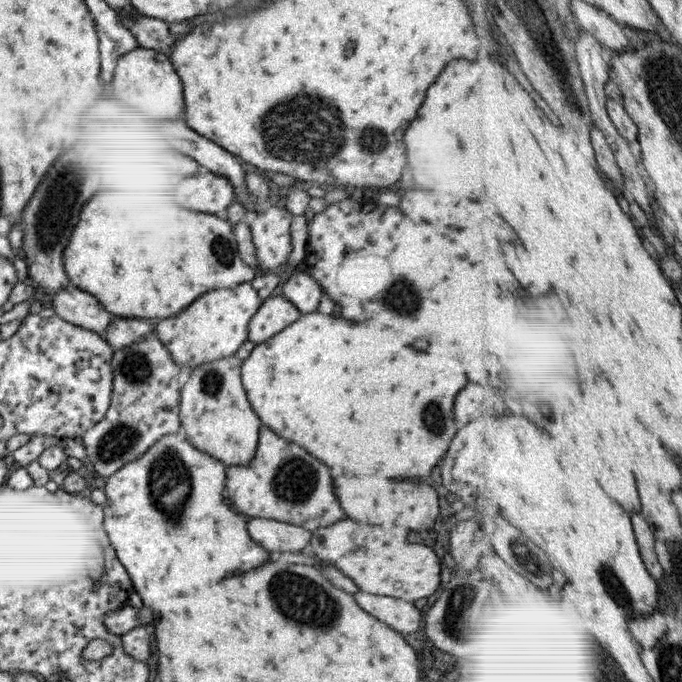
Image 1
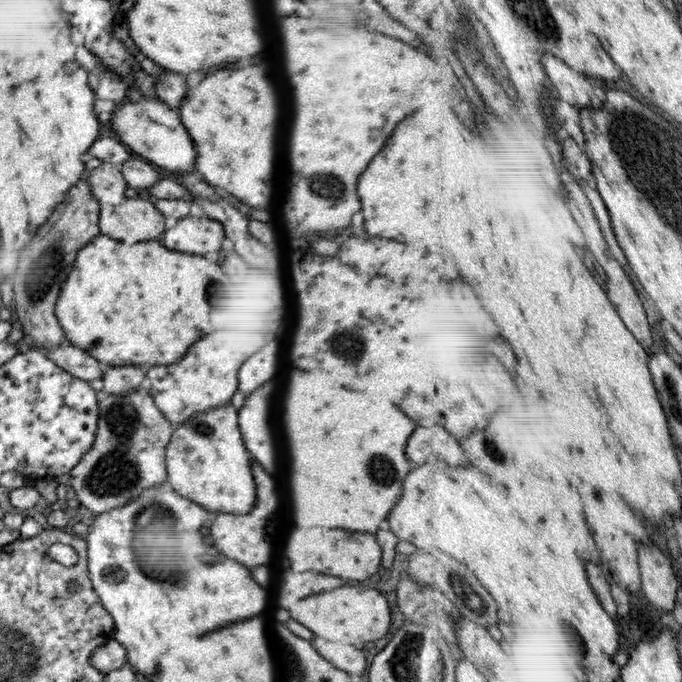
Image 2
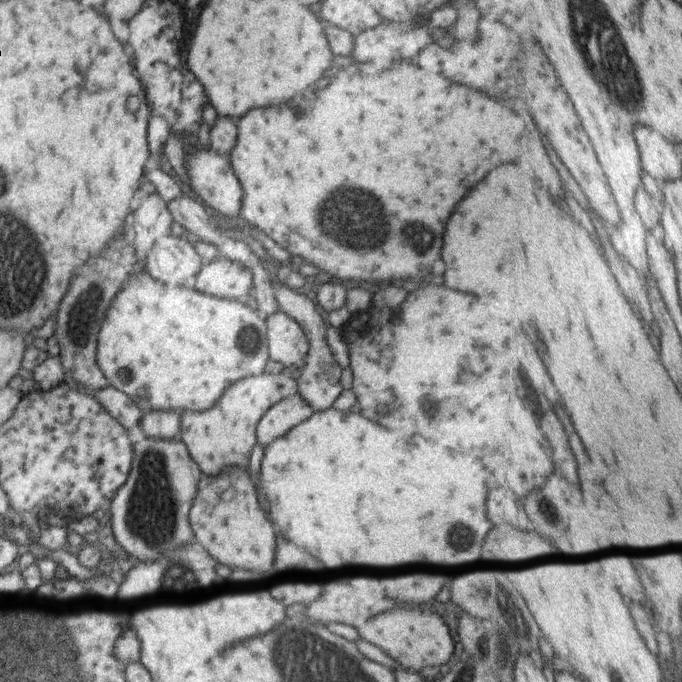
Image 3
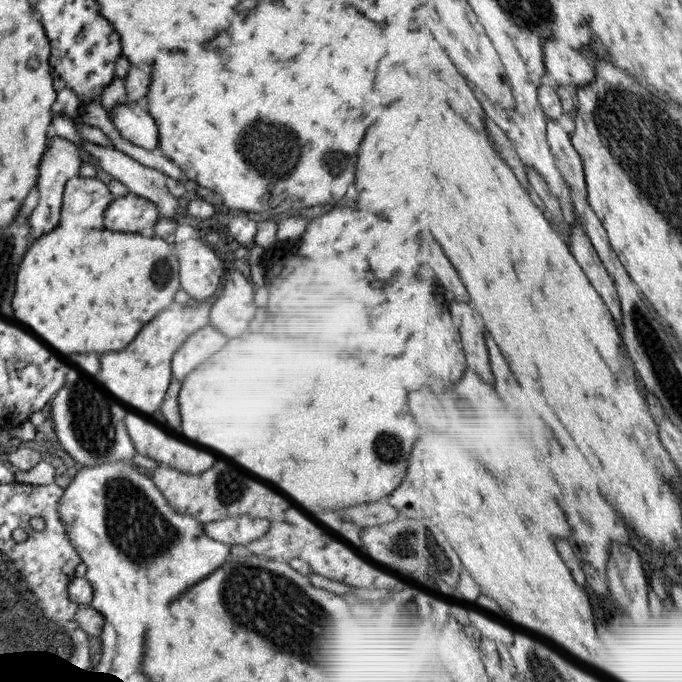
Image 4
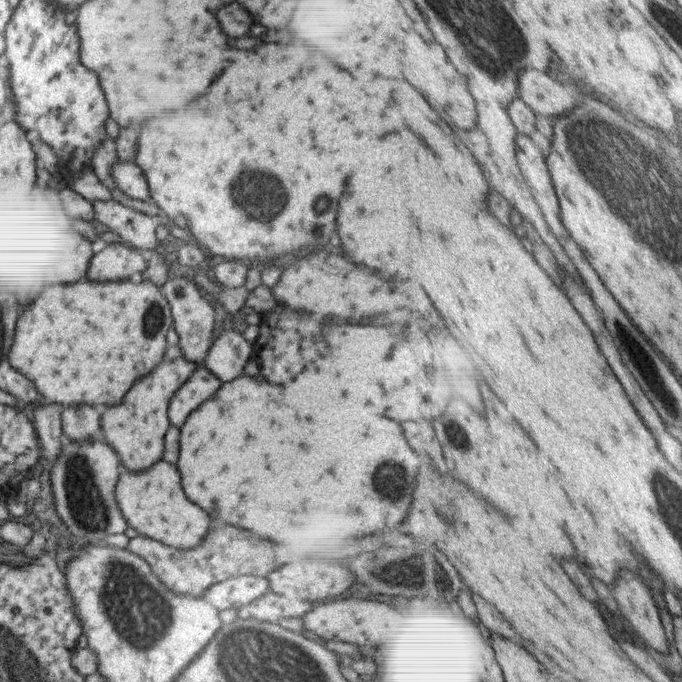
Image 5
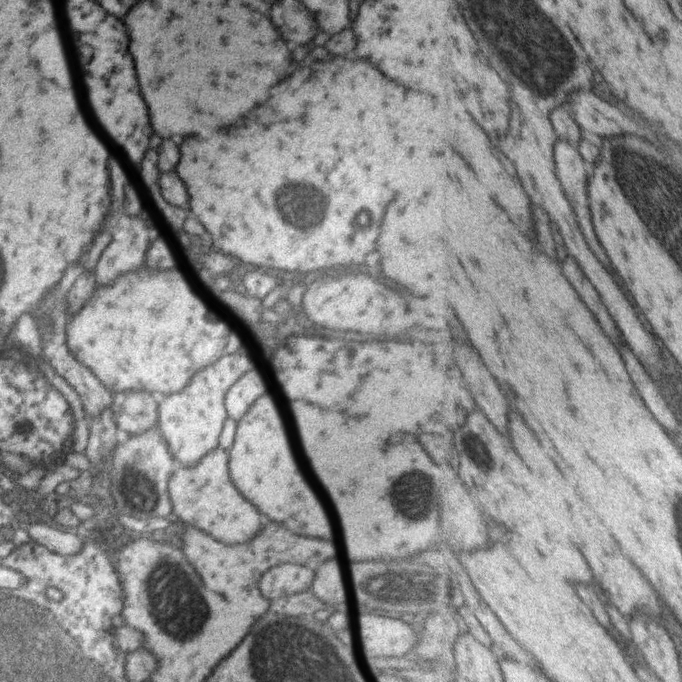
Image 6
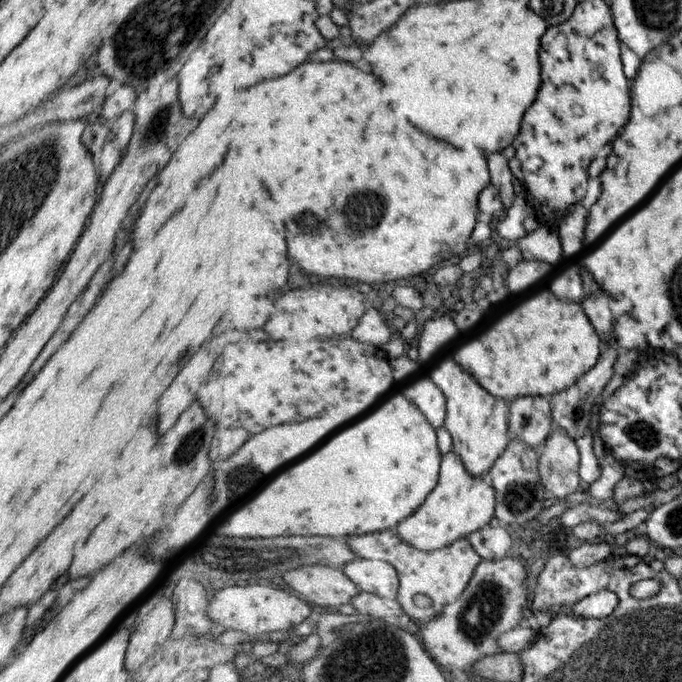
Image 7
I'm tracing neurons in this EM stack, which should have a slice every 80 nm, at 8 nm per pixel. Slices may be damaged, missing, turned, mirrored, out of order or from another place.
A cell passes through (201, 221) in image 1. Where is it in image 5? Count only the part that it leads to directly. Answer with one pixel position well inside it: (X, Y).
(80, 344)

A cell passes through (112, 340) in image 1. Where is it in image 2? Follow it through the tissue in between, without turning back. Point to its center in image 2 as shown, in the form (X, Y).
(115, 380)

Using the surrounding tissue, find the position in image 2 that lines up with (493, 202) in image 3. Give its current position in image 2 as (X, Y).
(414, 156)

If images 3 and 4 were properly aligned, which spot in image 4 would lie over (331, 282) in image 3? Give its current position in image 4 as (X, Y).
(242, 206)

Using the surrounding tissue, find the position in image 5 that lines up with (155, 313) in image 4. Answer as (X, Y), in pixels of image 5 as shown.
(148, 354)

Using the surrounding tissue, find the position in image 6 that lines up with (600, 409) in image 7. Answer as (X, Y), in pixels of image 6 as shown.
(67, 407)

